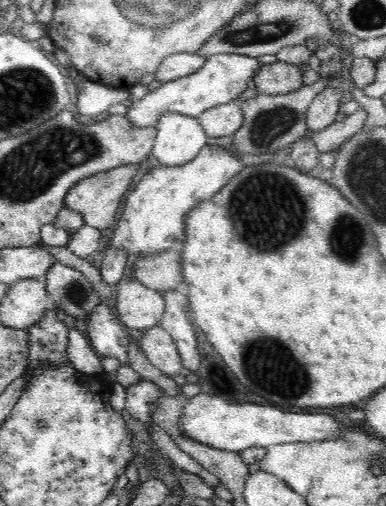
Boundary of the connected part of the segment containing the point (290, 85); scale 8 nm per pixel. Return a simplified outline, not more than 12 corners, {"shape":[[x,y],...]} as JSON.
{"shape":[[263,64],[251,80],[258,94],[302,87],[300,65]]}

